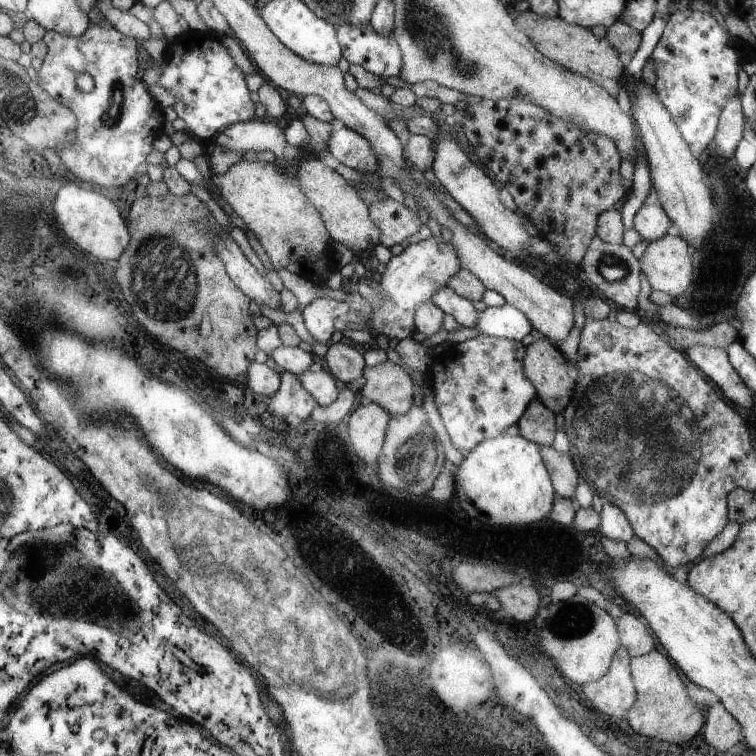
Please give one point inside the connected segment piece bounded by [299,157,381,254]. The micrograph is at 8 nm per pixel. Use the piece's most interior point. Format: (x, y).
(346, 214)

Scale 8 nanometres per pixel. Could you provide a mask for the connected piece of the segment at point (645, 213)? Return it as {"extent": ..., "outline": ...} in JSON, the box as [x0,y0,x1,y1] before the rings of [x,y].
{"extent":[633,203,670,243],"outline":[[[644,203],[636,213],[633,228],[649,243],[665,236],[670,228],[670,221],[662,206],[658,204],[650,206],[650,203]]]}

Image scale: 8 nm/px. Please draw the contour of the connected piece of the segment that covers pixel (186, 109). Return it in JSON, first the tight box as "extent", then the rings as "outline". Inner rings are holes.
{"extent":[157,28,254,141],"outline":[[[190,28],[180,36],[175,36],[164,49],[160,65],[160,75],[157,81],[159,86],[176,96],[173,109],[178,117],[186,122],[186,132],[200,138],[200,141],[210,140],[227,126],[254,119],[254,102],[250,100],[250,92],[244,82],[244,71],[235,58],[223,45],[222,38],[216,38],[214,32],[193,31]]]}

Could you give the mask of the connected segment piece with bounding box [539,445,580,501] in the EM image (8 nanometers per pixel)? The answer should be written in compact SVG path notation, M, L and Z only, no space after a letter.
M540 446L541 457L548 468L553 486L556 488L556 496L572 499L574 490L580 476L579 468L576 466L571 453L558 452L554 447Z

